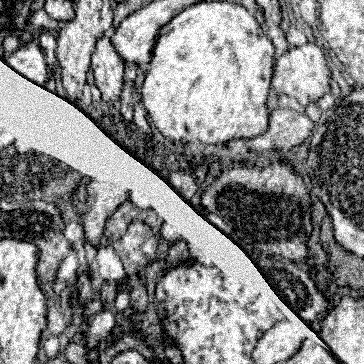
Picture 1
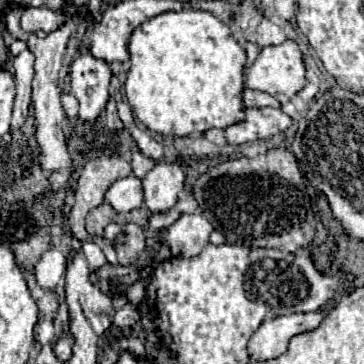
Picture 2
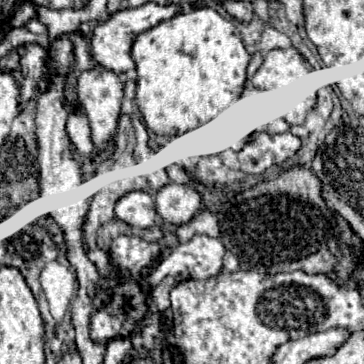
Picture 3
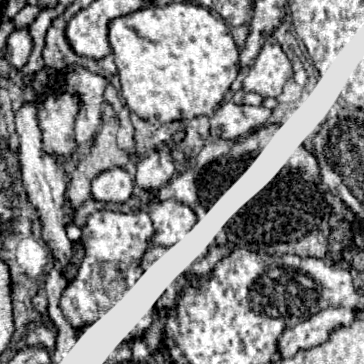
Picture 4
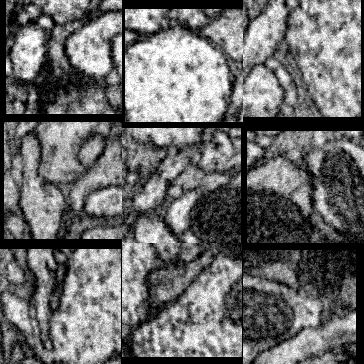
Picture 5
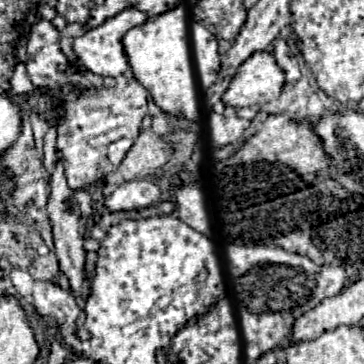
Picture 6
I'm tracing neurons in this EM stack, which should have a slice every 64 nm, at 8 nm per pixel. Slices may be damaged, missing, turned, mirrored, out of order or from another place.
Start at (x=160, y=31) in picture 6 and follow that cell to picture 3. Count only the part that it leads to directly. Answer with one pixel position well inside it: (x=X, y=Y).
(x=191, y=68)

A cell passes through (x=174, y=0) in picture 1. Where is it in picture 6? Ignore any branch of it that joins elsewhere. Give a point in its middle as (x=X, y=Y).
(x=99, y=50)

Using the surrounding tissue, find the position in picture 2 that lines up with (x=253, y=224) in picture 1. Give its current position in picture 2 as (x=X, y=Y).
(x=240, y=220)

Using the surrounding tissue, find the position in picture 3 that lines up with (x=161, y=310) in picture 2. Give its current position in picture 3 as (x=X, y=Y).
(x=173, y=326)

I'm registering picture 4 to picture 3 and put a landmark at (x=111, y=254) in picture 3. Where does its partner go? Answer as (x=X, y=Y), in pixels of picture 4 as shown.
(x=91, y=233)

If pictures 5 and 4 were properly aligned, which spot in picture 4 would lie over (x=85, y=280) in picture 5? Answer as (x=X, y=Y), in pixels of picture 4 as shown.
(x=94, y=252)

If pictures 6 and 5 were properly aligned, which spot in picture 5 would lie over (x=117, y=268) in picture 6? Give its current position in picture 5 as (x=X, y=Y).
(x=78, y=283)

